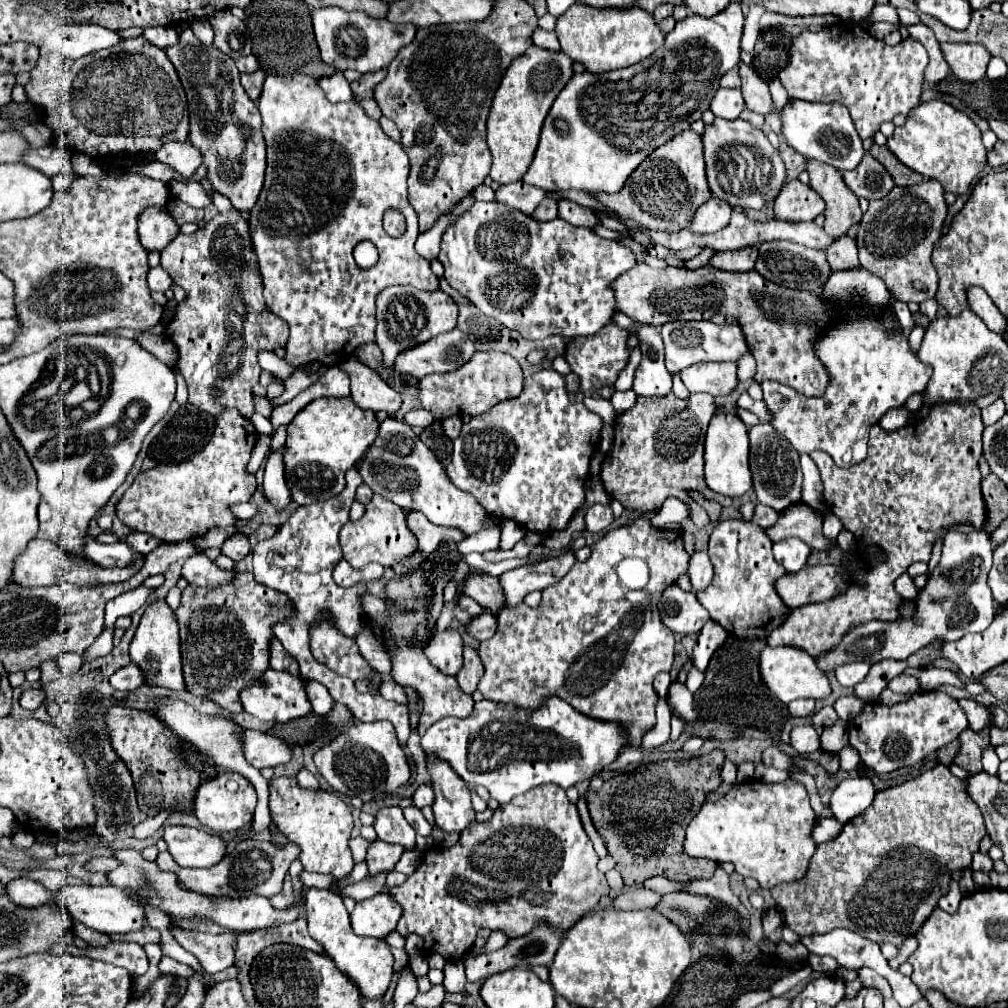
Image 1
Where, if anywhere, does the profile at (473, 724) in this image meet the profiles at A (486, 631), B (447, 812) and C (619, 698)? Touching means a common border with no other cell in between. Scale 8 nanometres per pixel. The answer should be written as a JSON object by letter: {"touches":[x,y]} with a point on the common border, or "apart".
{"A":"apart","B":{"touches":[454,771]},"C":{"touches":[560,699]}}

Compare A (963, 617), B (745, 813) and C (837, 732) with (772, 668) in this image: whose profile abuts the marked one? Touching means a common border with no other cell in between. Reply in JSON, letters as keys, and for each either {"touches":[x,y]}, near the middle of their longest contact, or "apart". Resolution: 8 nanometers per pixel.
{"A":{"touches":[818,666]},"B":"apart","C":"apart"}

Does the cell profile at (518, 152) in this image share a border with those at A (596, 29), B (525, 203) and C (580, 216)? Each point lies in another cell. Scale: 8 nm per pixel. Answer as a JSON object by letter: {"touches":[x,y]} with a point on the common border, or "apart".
{"A":{"touches":[567,55]},"B":{"touches":[511,182]},"C":"apart"}

